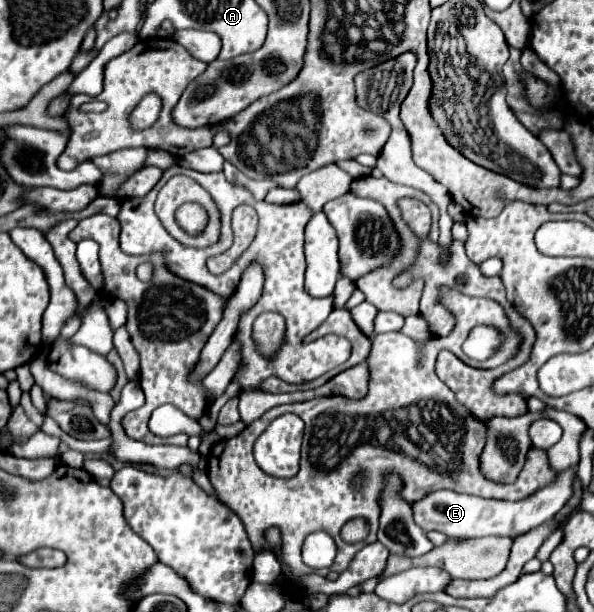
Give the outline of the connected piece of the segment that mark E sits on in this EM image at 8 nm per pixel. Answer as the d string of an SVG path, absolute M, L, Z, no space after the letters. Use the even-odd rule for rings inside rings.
M575 469L563 471L555 483L539 489L535 495L523 501L501 501L501 499L485 499L485 497L475 497L455 491L433 491L431 495L411 503L413 517L415 523L425 533L441 531L447 537L485 537L485 535L517 537L549 521L567 503L567 499L573 495L571 489L573 477L575 477Z

